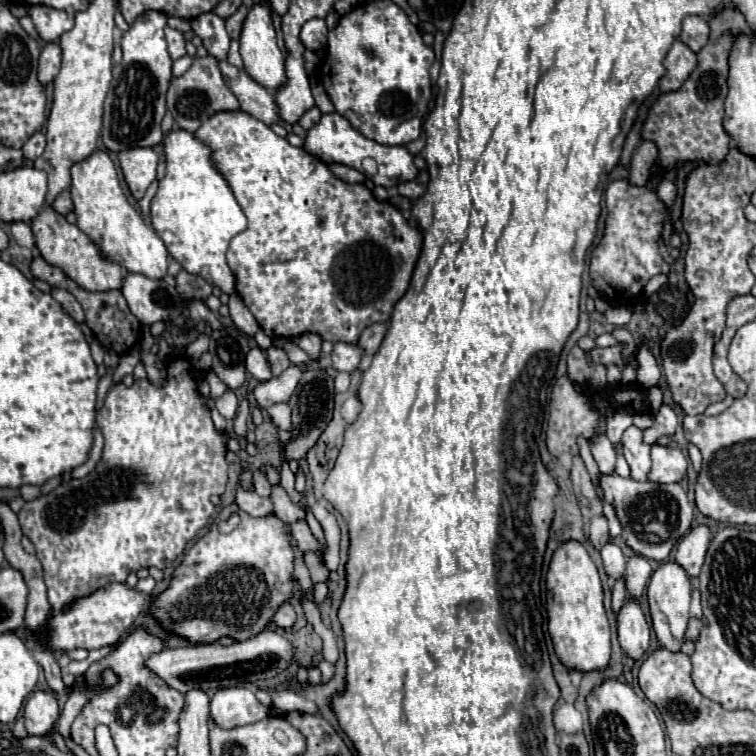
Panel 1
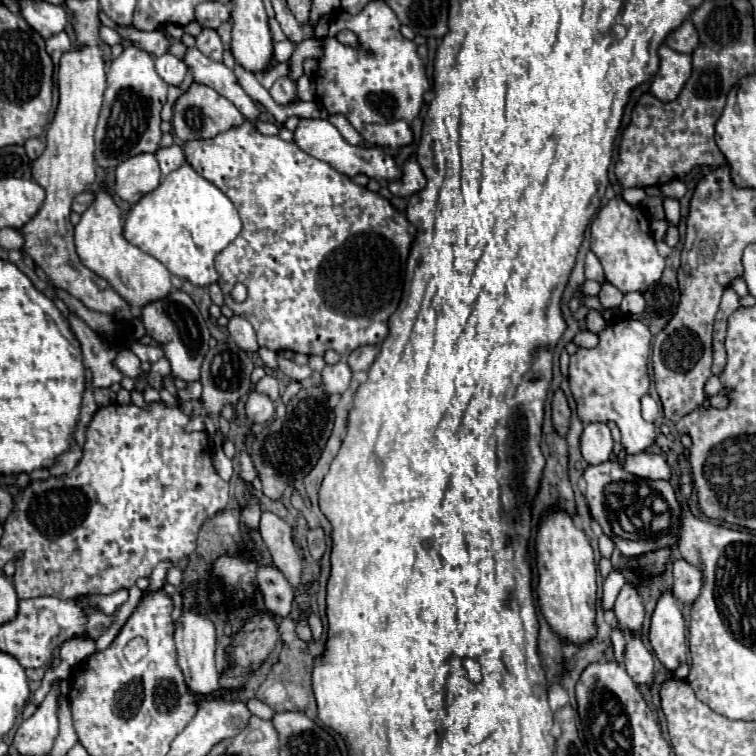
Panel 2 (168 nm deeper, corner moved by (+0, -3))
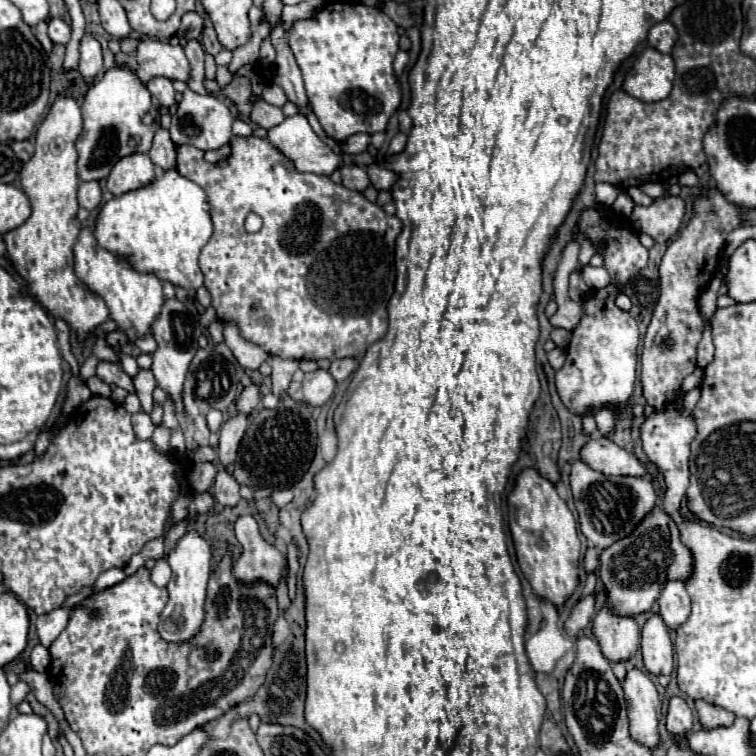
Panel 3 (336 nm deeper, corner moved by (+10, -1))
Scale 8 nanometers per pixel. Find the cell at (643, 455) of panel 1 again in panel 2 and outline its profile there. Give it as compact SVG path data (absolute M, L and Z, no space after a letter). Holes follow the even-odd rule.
M614 316L606 328L598 334L598 346L592 350L578 348L574 356L570 356L570 370L568 370L568 380L570 380L570 390L576 400L576 412L582 424L592 424L592 422L616 422L616 426L622 432L622 446L626 448L628 454L638 454L644 452L648 446L656 442L656 432L654 424L646 422L640 416L640 398L648 392L650 378L648 378L648 354L650 354L650 340L652 334L648 326L640 320L634 320L630 316Z

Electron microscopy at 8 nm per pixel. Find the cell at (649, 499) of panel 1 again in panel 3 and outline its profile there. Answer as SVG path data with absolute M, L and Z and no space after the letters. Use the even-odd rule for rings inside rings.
M576 460L570 472L570 486L580 518L580 532L594 542L598 550L610 548L614 542L626 538L636 526L652 512L658 504L658 488L652 478L630 478L630 476L606 476L592 470L586 462Z

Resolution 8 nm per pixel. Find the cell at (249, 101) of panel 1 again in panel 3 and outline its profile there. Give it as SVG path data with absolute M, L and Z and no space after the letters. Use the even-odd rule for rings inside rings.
M140 40L138 44L138 70L140 78L148 82L152 76L166 76L170 80L190 80L190 62L180 44L160 40Z

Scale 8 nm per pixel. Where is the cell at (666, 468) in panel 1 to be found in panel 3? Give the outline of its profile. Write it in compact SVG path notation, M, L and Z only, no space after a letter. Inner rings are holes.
M596 436L586 442L582 448L582 460L588 462L594 470L612 476L646 476L648 470L636 458L636 454L616 446L610 438Z

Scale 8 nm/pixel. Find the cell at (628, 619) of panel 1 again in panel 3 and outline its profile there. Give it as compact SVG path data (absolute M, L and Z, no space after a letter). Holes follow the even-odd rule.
M630 668L624 678L624 694L628 704L628 718L632 736L648 748L654 748L658 738L658 712L660 698L656 686L648 678L646 672L638 668Z

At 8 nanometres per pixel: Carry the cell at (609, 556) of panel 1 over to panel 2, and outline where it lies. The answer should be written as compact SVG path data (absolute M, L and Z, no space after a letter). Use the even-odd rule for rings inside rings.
M612 570L610 576L604 580L604 594L602 594L602 610L610 610L614 606L614 600L624 586L624 574L620 570Z

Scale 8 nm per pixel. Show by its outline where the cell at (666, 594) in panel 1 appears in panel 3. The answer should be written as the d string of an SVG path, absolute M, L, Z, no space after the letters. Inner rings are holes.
M650 612L650 618L642 628L642 656L644 668L650 674L660 676L674 670L674 648L670 632L660 614L656 612Z

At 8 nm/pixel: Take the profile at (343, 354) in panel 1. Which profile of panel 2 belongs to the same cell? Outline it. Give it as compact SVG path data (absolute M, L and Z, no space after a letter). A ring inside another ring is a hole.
M342 360L342 362L338 362L334 366L326 366L322 370L322 388L328 396L342 394L350 386L350 378L352 378L352 372L350 372L348 364Z

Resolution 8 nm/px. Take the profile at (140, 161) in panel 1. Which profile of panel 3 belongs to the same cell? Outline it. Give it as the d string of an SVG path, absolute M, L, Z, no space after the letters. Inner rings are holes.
M130 154L116 162L108 176L108 190L114 196L122 196L148 184L154 178L154 164L148 154Z

